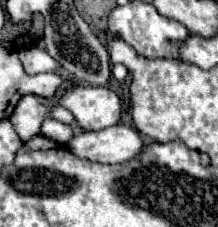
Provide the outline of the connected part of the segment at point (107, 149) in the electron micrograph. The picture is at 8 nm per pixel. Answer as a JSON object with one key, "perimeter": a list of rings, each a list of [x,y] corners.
{"perimeter":[[[113,125],[103,131],[83,131],[77,133],[69,143],[67,149],[81,159],[121,165],[143,149],[141,135],[125,125]]]}

